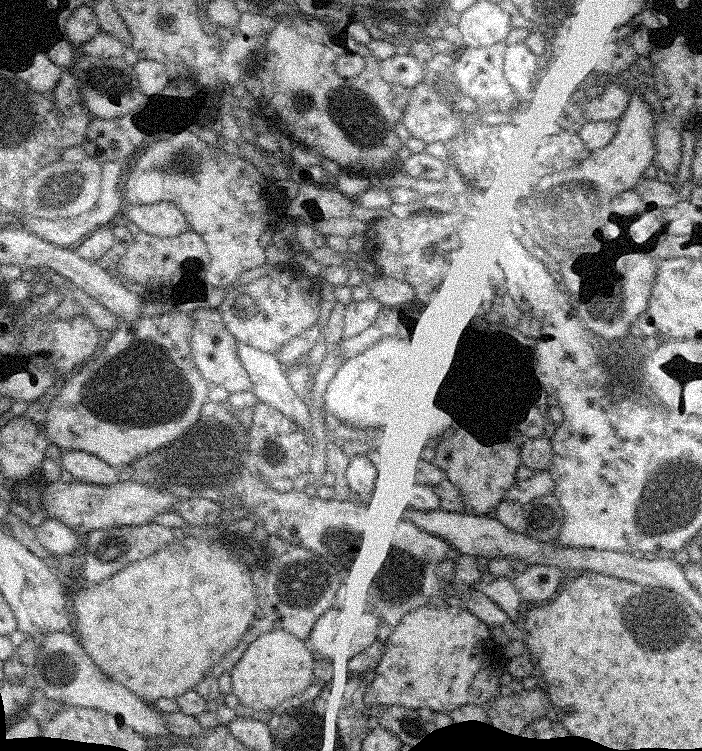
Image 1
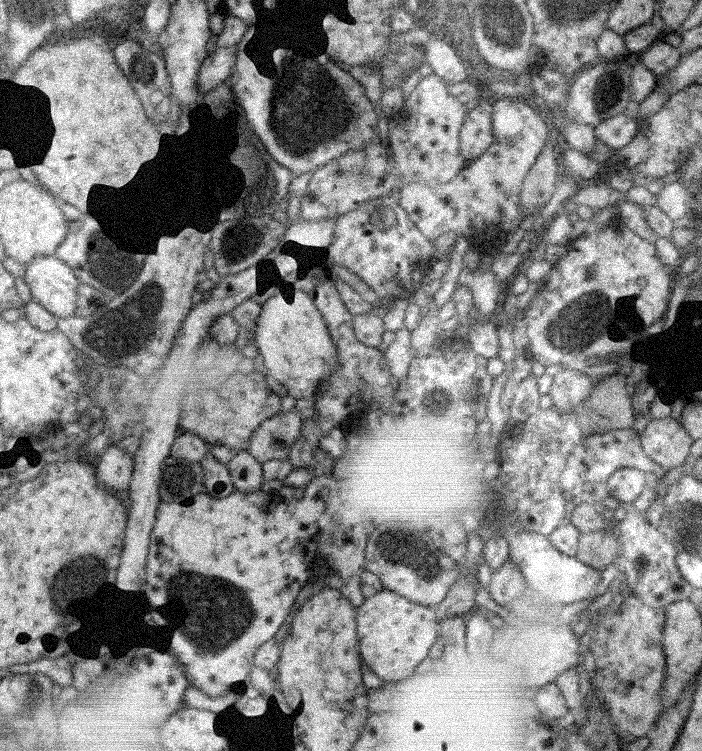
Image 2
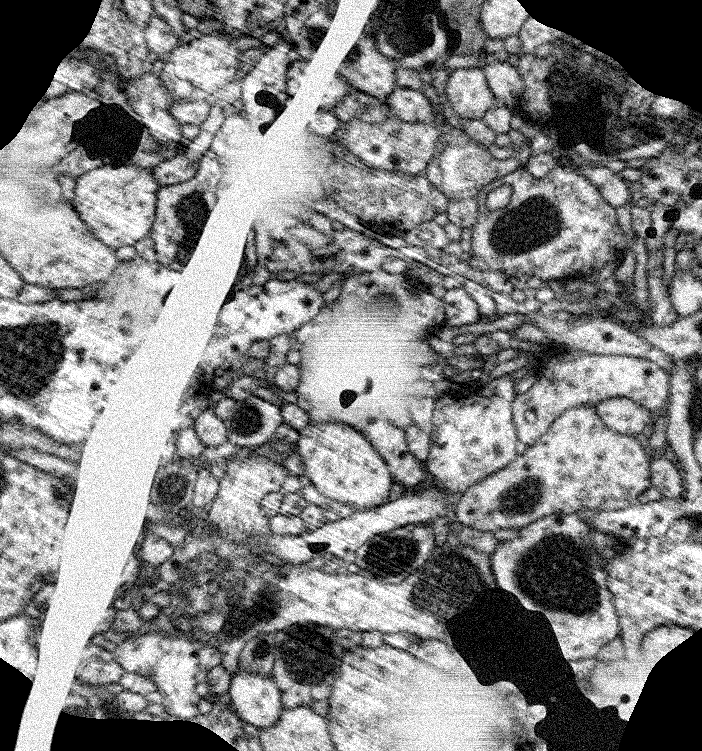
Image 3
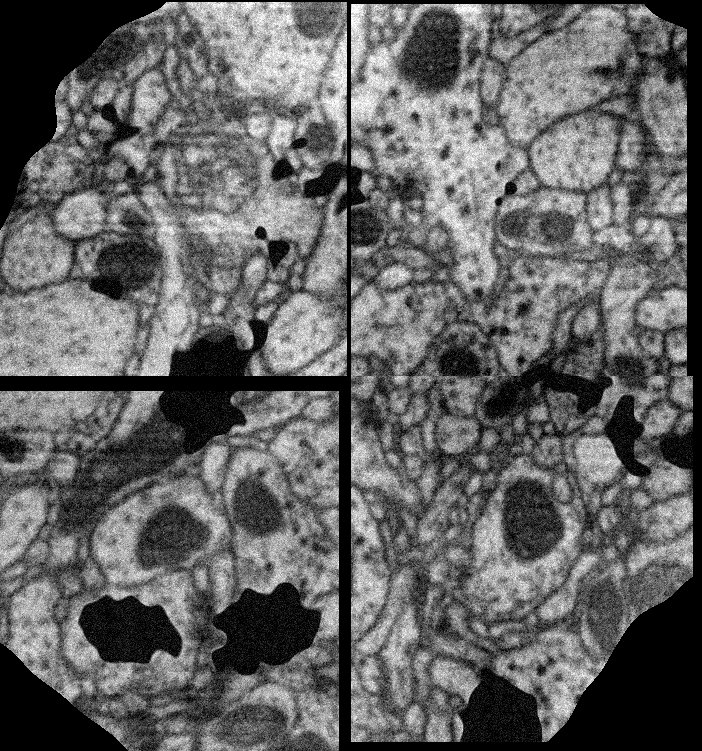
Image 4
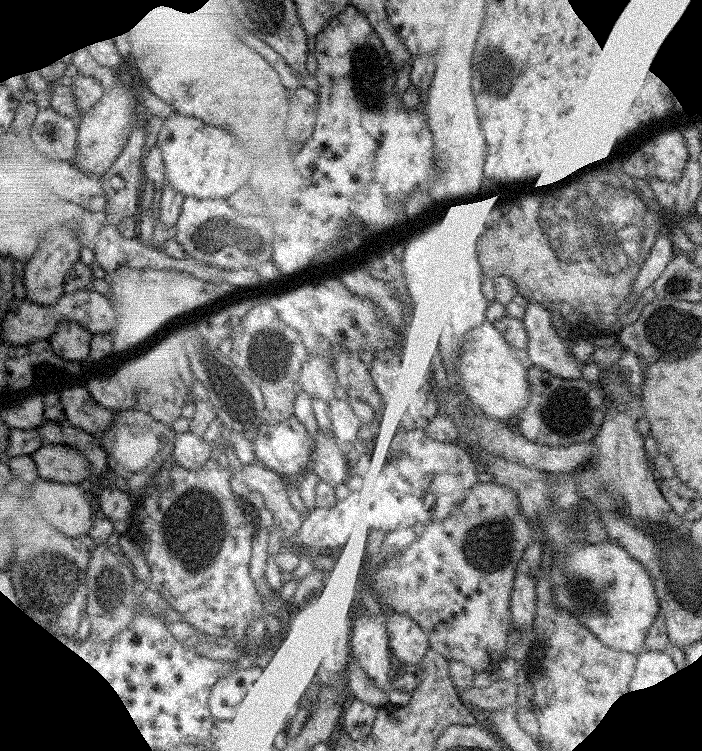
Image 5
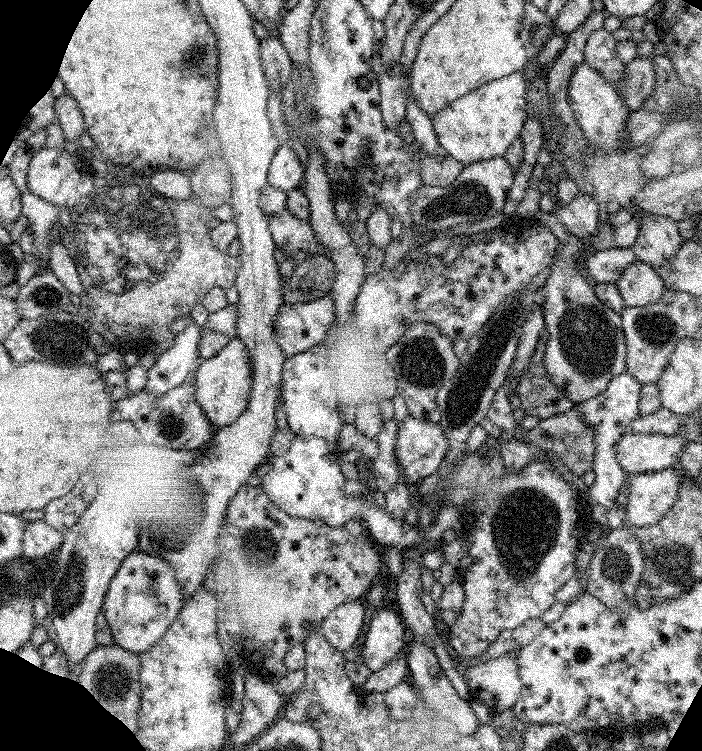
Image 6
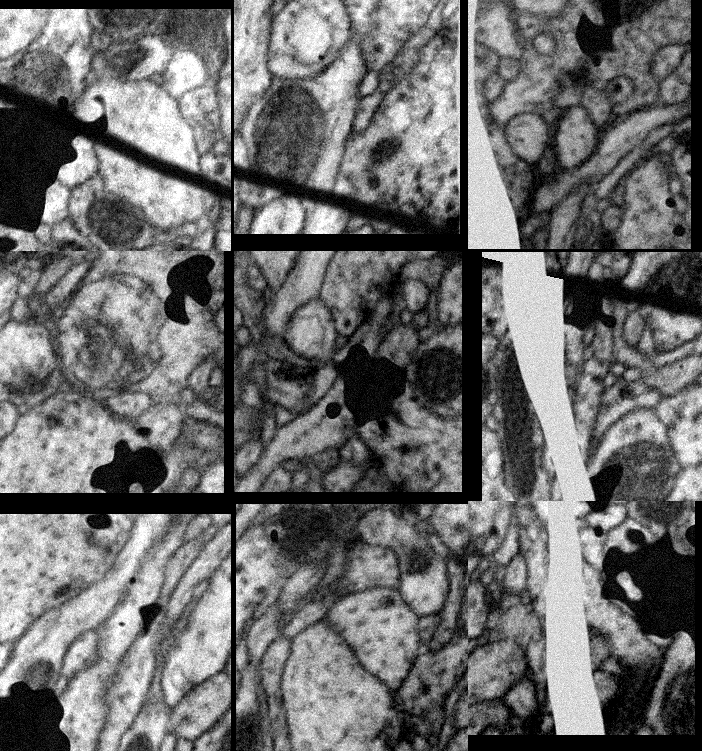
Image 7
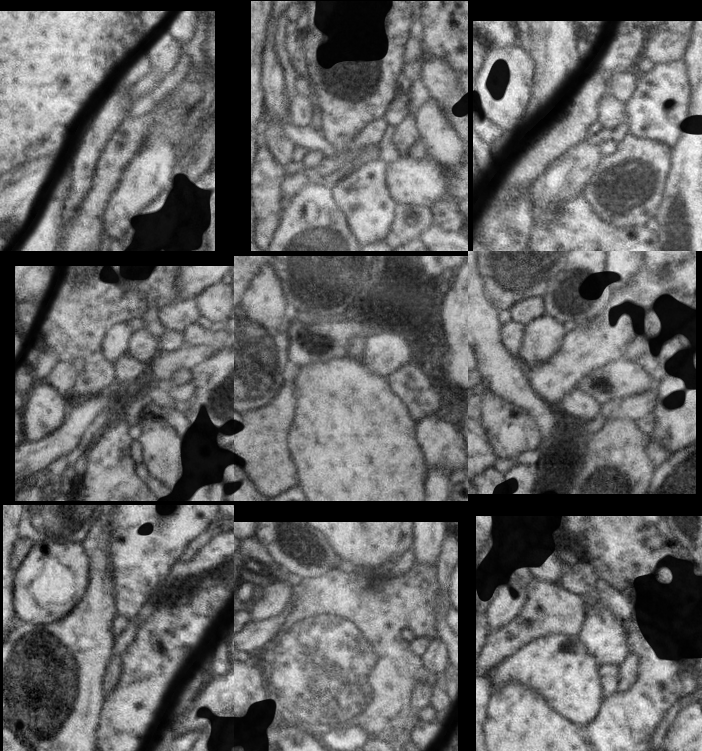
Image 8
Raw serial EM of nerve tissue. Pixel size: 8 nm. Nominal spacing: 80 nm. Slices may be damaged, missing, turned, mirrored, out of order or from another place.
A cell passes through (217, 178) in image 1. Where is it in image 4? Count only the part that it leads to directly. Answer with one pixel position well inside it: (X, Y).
(371, 581)

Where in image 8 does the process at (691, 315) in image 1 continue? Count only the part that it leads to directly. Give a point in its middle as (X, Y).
(560, 669)

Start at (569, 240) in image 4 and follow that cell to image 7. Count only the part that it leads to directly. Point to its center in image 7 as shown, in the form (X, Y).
(424, 582)

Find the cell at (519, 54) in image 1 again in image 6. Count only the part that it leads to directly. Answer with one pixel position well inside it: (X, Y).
(609, 416)

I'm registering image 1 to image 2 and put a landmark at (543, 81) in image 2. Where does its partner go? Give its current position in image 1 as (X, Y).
(109, 152)

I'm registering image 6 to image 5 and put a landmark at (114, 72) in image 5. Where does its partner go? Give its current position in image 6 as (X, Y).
(570, 33)

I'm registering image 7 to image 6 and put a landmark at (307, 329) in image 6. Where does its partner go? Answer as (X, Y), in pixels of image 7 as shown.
(325, 341)

